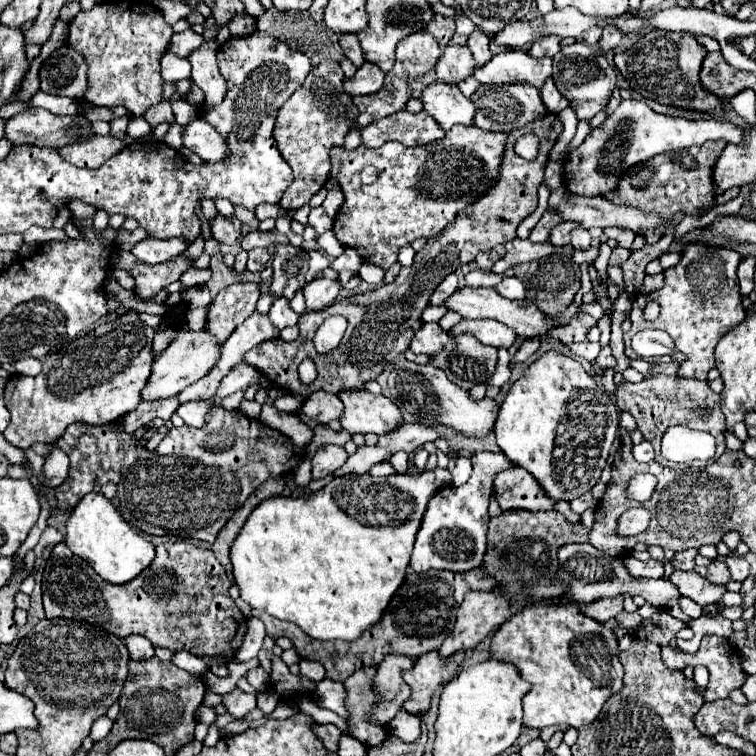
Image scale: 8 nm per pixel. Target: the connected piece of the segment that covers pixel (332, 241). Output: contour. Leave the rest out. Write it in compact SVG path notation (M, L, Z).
M324 233L318 237L320 247L330 255L330 257L340 257L344 253L344 247L338 243L338 239L334 237L334 233Z

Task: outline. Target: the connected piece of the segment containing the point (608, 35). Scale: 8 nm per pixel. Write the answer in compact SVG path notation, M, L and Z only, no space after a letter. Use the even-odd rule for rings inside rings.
M604 27L602 39L600 39L600 43L598 43L600 53L602 53L602 55L606 55L608 51L612 51L612 49L618 45L618 41L620 41L620 39L622 39L622 33L618 33L614 27Z

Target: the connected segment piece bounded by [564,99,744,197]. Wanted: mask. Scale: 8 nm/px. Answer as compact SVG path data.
M628 99L622 101L620 107L610 115L598 129L594 129L584 143L572 151L564 163L564 185L574 195L604 195L618 183L618 175L626 171L626 167L632 167L634 163L646 161L658 153L664 151L676 151L686 149L692 145L702 145L708 139L726 139L728 143L738 143L742 139L744 131L736 125L728 123L726 119L700 119L700 121L688 121L682 117L666 117L660 113L654 113L646 103Z

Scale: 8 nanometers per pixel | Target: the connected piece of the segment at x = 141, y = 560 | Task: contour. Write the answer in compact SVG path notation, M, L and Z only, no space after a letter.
M102 493L86 495L82 503L78 503L78 507L74 507L74 511L70 513L66 529L68 533L64 541L70 547L70 551L88 561L90 567L112 585L130 583L146 567L150 567L156 555L154 545L136 531L132 531L132 527L122 519L122 515Z

